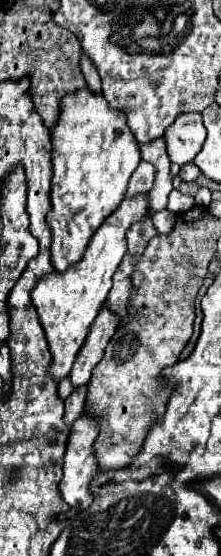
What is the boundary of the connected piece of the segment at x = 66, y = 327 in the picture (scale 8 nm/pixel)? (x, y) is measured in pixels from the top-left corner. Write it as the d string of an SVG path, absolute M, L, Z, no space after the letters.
M141 194L137 198L125 198L121 206L99 226L99 230L93 234L85 256L81 262L71 266L67 272L51 272L43 276L37 286L31 292L31 302L39 314L39 322L45 330L49 350L51 350L51 364L47 372L53 376L55 382L61 382L69 376L69 370L75 362L77 352L85 344L85 338L89 334L89 328L93 320L97 318L99 310L103 308L103 302L111 290L111 278L121 264L123 254L127 252L125 232L133 222L139 222L149 212L149 200L147 194Z

